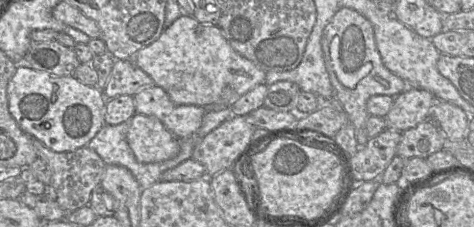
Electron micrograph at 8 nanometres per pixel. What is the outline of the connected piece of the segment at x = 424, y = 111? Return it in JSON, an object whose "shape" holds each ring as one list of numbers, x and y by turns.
{"shape":[[408,88,395,96,390,111,385,116,387,129,404,132,430,118,430,109,438,100,430,91]]}

